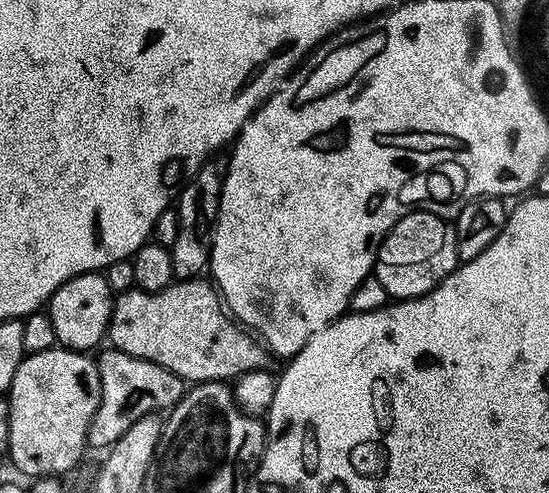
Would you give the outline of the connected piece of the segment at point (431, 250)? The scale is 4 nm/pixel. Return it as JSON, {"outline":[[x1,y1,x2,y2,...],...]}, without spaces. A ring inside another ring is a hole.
{"outline":[[411,211,390,229,376,251,374,279,393,300,416,299,426,295,458,266,456,232,449,220,429,211],[380,271,380,272,379,272]]}

